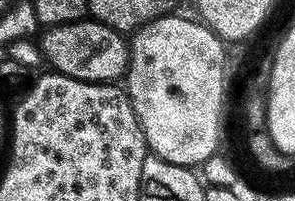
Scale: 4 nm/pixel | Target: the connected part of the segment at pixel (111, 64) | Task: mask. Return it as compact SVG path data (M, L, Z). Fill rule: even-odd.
M90 18L72 21L71 24L50 26L39 38L39 45L46 63L56 73L71 76L72 79L88 82L117 82L129 69L128 39Z

